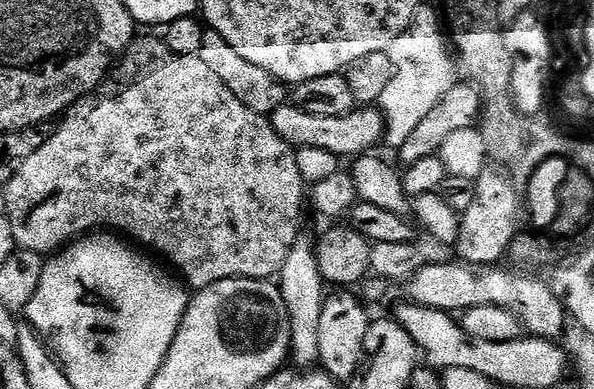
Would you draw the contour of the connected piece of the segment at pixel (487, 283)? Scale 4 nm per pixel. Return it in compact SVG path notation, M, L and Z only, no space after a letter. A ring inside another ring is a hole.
M434 260L428 266L419 268L404 283L404 297L420 306L464 312L476 306L494 306L503 308L517 317L518 322L532 337L560 339L565 330L567 311L565 303L555 296L548 281L528 278L525 274L516 274L513 270L500 270L500 265L470 266L460 260L440 262Z

